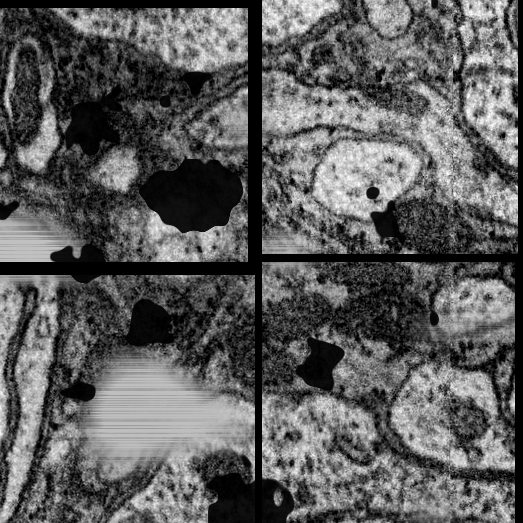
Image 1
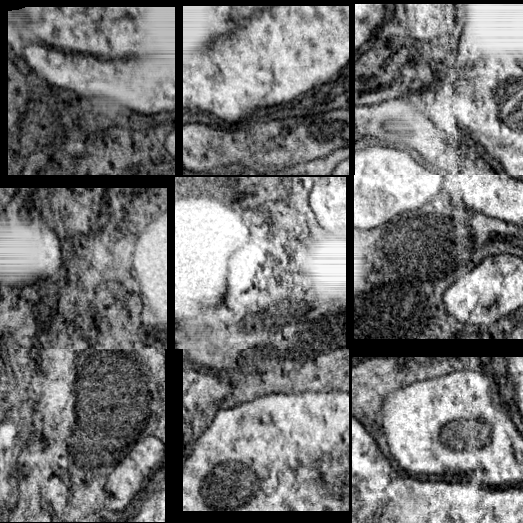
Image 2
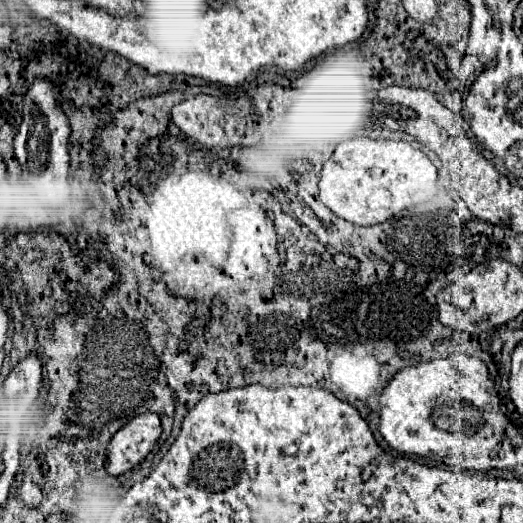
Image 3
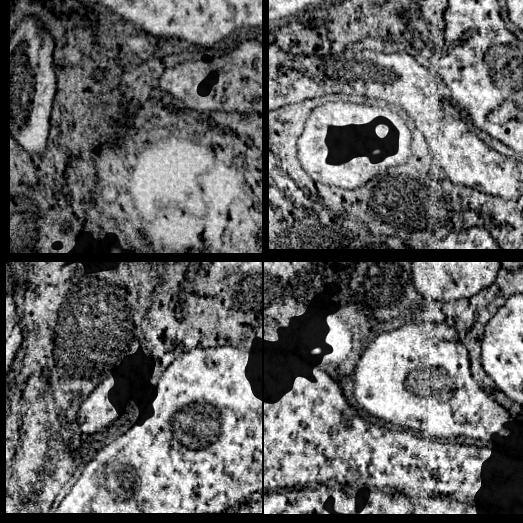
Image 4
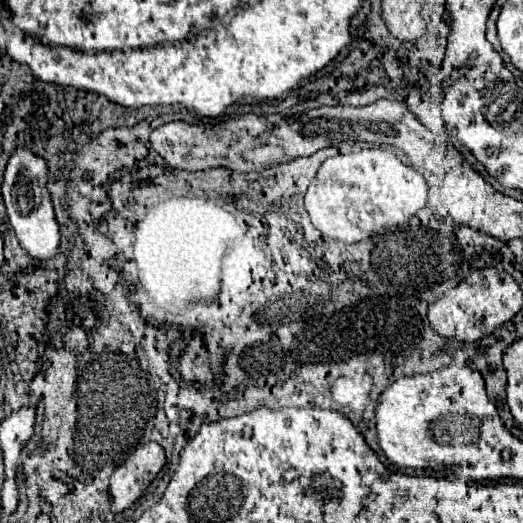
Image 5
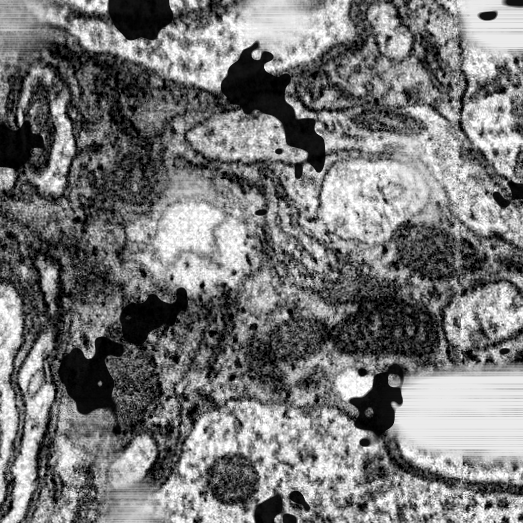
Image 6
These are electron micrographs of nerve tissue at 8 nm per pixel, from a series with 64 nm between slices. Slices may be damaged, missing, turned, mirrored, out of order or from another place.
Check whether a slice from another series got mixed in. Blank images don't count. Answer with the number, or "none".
none

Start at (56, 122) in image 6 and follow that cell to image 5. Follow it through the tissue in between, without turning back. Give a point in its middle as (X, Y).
(25, 194)

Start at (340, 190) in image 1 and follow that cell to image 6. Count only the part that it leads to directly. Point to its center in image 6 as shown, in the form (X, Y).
(367, 200)

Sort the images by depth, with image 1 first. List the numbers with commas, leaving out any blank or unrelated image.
1, 6, 4, 3, 5, 2

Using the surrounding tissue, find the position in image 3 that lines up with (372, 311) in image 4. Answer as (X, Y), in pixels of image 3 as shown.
(401, 346)

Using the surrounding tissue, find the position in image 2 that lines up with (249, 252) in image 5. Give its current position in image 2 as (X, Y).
(254, 251)

